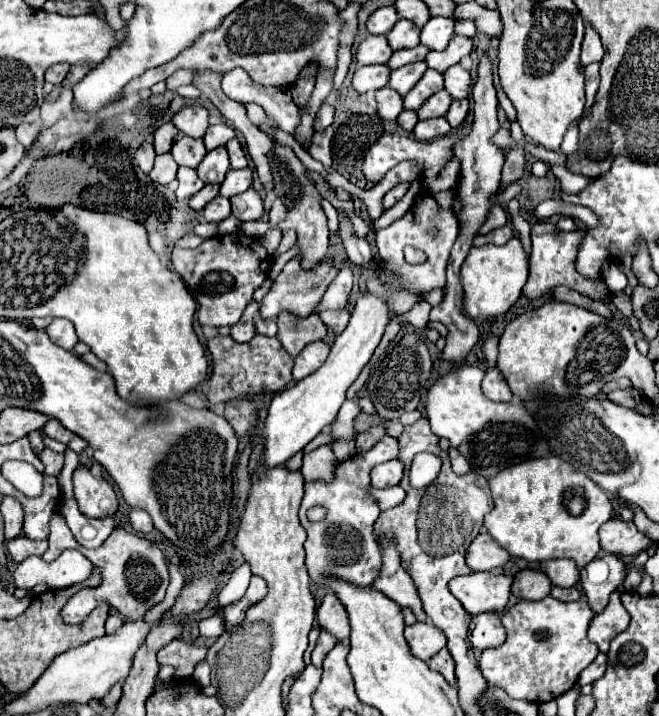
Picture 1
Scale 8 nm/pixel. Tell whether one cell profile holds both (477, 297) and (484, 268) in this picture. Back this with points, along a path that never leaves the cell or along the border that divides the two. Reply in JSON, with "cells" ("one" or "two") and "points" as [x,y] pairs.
{"cells":"one","points":[[482,283]]}

